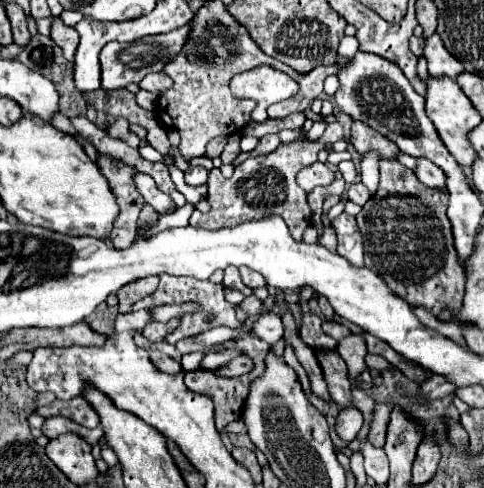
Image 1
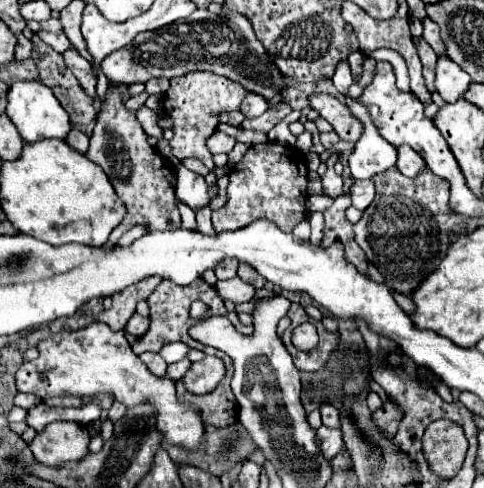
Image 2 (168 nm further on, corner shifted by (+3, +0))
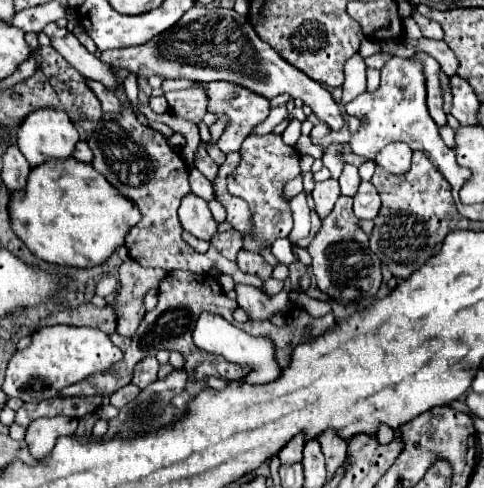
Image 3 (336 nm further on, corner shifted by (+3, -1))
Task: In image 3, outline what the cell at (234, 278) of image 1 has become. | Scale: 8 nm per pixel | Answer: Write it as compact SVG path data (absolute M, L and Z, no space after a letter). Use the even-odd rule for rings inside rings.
M228 231L228 233L218 233L212 239L212 245L230 261L236 261L236 253L242 249L242 233L238 231Z

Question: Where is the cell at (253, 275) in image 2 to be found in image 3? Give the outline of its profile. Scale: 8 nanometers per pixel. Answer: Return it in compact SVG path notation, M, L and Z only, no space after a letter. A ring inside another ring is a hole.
M240 251L238 253L238 267L242 271L258 275L262 279L268 279L272 275L272 267L264 261L264 257L260 253L252 253L252 251Z

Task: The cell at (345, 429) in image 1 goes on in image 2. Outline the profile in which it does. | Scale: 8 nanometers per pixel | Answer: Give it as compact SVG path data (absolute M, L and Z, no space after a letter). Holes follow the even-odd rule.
M320 426L318 428L318 444L322 448L322 454L332 460L344 448L344 434L340 428Z

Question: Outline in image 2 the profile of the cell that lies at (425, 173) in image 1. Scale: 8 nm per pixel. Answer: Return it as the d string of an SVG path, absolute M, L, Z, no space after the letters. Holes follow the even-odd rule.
M400 146L398 148L398 162L396 168L408 176L408 178L416 178L418 172L422 172L426 168L426 162L420 158L420 154L416 154L410 146Z

